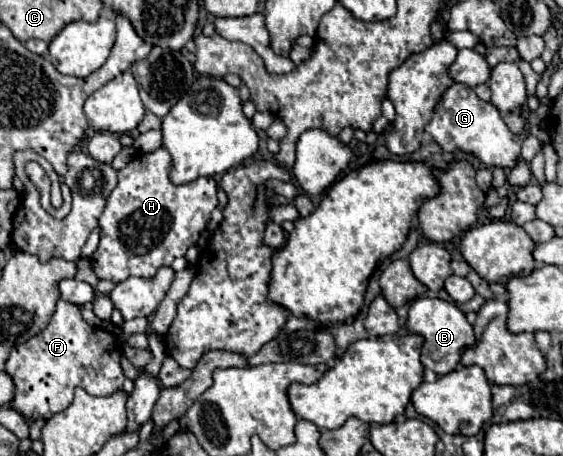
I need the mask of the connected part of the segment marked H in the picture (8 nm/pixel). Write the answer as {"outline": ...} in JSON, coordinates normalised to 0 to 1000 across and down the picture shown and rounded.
{"outline":[[[284,322],[274,336],[242,344],[220,371],[210,375],[210,406],[195,423],[185,467],[178,476],[178,498],[181,498],[178,537],[167,550],[167,559],[160,564],[160,577],[167,586],[167,599],[174,603],[174,612],[192,612],[192,616],[213,621],[234,603],[274,607],[284,586],[306,581],[306,572],[313,564],[330,559],[330,550],[341,537],[348,537],[348,529],[355,524],[359,507],[366,502],[366,493],[373,485],[373,467],[387,450],[387,436],[384,436],[387,406],[377,388],[355,388],[330,406],[306,406],[298,393],[302,357],[306,357],[302,336],[291,322]]]}

